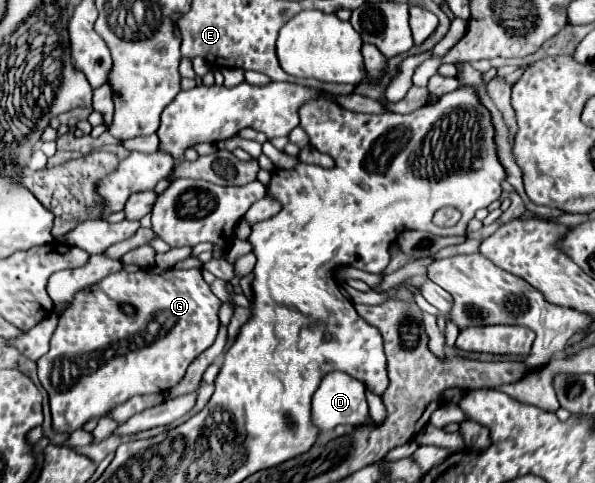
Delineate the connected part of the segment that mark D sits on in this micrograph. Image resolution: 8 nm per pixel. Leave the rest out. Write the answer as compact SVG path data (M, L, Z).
M342 371L328 373L312 399L312 423L320 431L340 423L362 425L368 419L368 403L362 381Z

